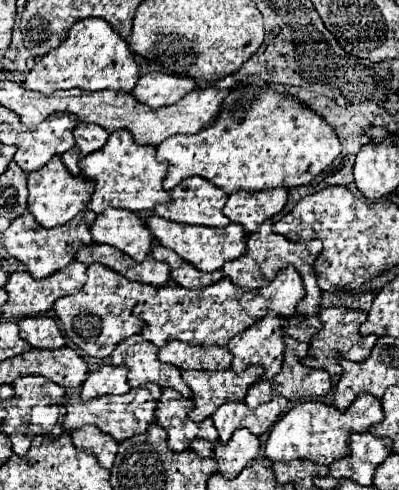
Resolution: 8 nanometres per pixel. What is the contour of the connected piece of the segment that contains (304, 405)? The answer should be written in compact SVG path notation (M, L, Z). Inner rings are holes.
M369 393L357 395L357 399L347 407L347 411L339 411L333 405L325 405L323 401L299 401L287 411L271 429L269 439L265 443L265 457L269 461L291 461L291 459L311 459L321 465L333 463L337 457L347 455L347 439L351 433L367 431L371 425L383 419L381 401Z

